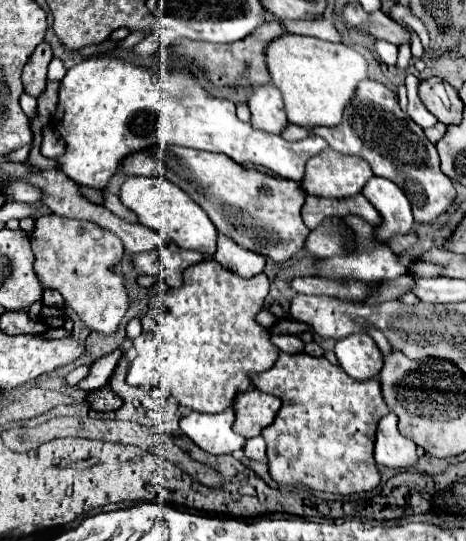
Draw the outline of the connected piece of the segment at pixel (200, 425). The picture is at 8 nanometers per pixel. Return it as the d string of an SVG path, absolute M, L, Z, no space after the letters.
M233 407L223 413L189 413L179 421L181 431L191 437L203 451L211 455L235 453L245 447L245 437L233 431L235 413Z

